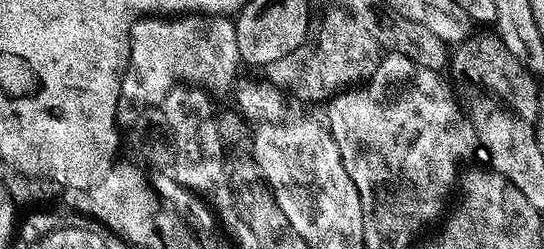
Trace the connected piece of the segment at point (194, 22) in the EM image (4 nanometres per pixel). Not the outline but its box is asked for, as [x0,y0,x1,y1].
[116,16,238,124]

